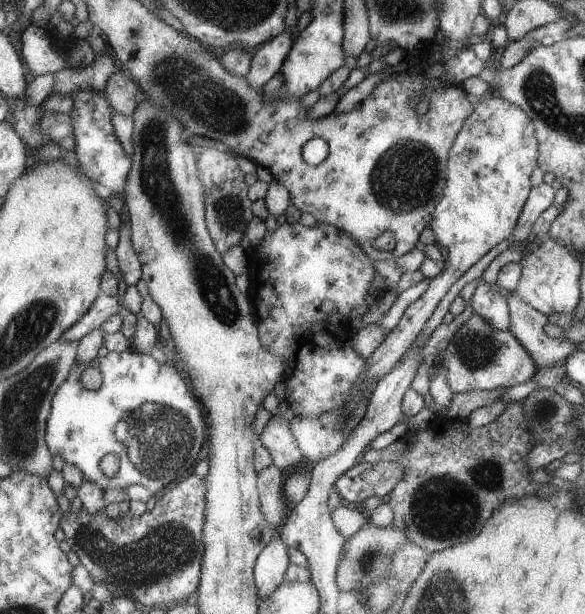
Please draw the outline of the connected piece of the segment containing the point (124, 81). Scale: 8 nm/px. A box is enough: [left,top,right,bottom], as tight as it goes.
[106,71,139,117]

